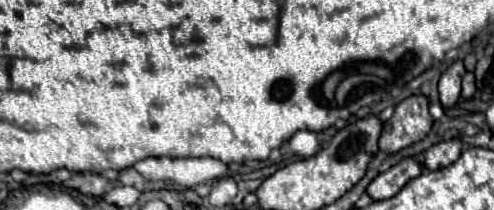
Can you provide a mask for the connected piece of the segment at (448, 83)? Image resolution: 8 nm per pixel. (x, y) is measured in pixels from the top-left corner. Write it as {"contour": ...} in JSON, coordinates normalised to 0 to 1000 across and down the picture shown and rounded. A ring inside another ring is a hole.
{"contour":[[[935,290],[915,300],[891,367],[887,386],[887,443],[891,443],[891,490],[895,510],[919,510],[923,481],[931,471],[931,395],[935,357],[943,348]]]}

